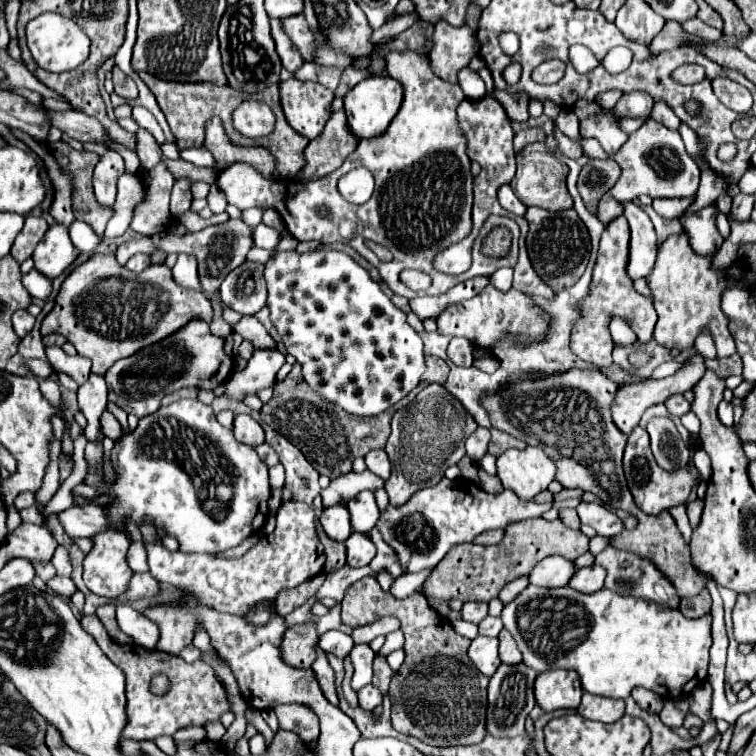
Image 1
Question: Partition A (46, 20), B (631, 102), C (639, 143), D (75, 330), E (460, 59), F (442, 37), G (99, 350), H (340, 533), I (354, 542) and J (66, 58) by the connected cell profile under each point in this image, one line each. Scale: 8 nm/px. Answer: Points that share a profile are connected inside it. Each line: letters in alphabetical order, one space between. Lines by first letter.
A J
B
C
D G
E F
H
I

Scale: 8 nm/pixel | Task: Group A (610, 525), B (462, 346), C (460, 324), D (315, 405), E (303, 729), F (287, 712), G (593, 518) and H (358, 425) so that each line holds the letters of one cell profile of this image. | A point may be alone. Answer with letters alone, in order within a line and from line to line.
A G
B
C
D H
E F

